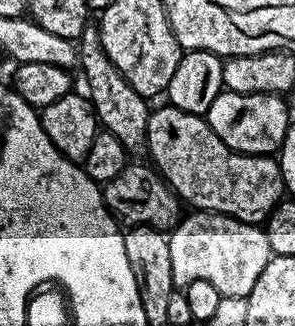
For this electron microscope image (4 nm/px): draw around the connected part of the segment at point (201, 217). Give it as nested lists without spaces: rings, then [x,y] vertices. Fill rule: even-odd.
[[[188,214],[168,234],[175,287],[185,288],[192,280],[208,280],[223,298],[246,299],[252,288],[256,288],[260,272],[264,272],[272,257],[265,229],[261,225],[242,223],[226,214]]]

